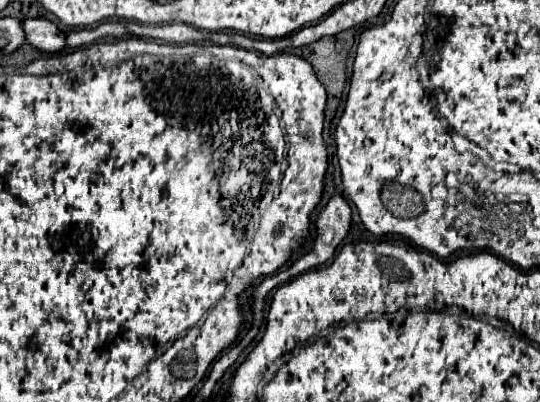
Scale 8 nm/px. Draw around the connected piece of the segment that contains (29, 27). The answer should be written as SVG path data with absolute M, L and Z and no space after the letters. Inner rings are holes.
M23 19L21 25L25 31L25 41L33 47L49 53L55 53L65 47L65 33L59 31L59 27L47 19Z

